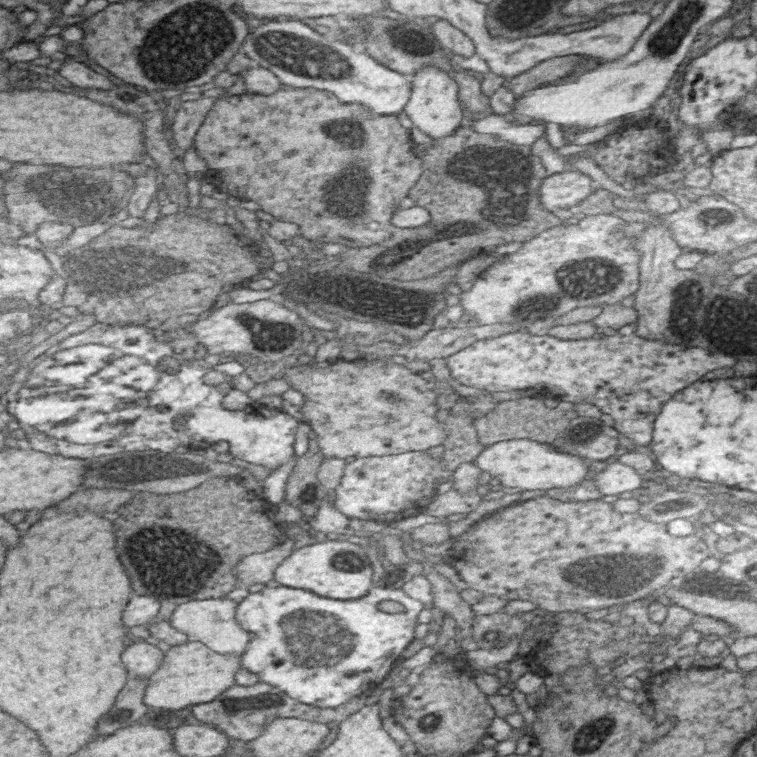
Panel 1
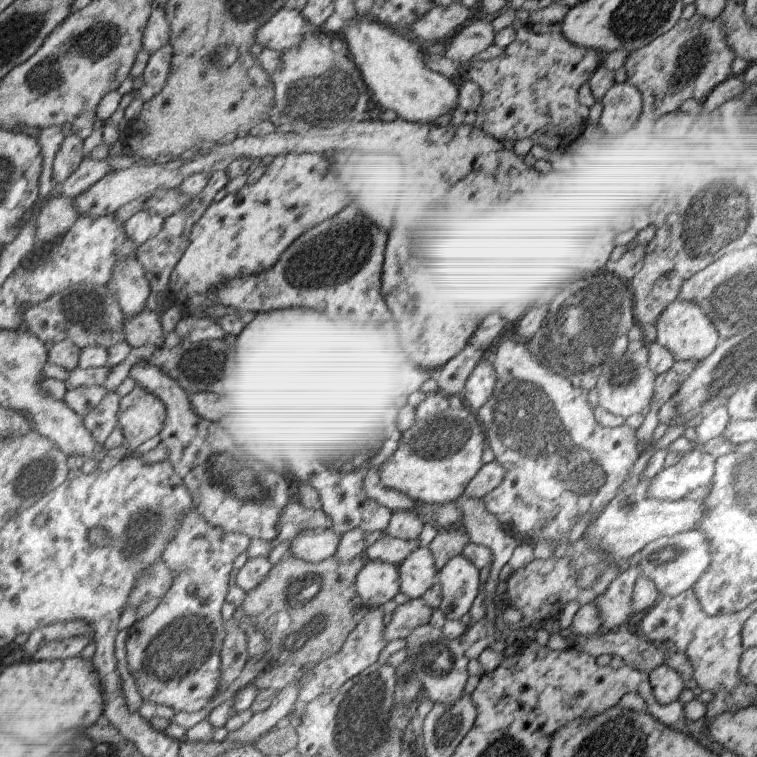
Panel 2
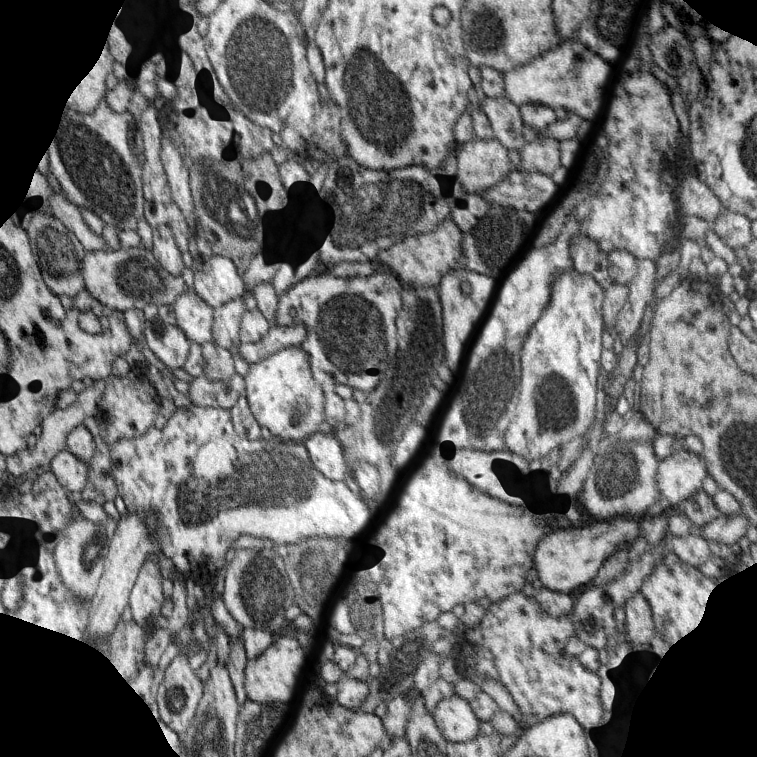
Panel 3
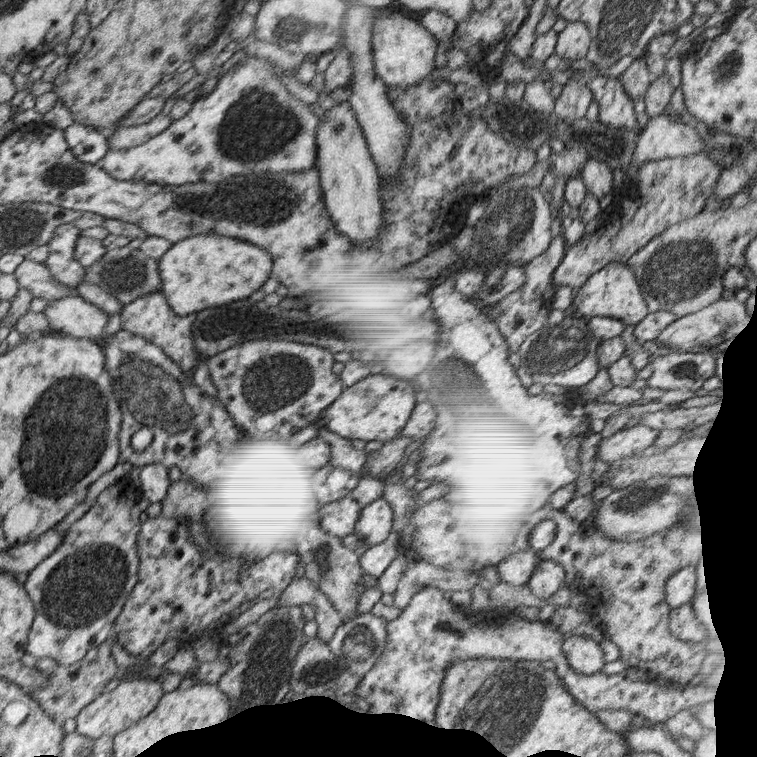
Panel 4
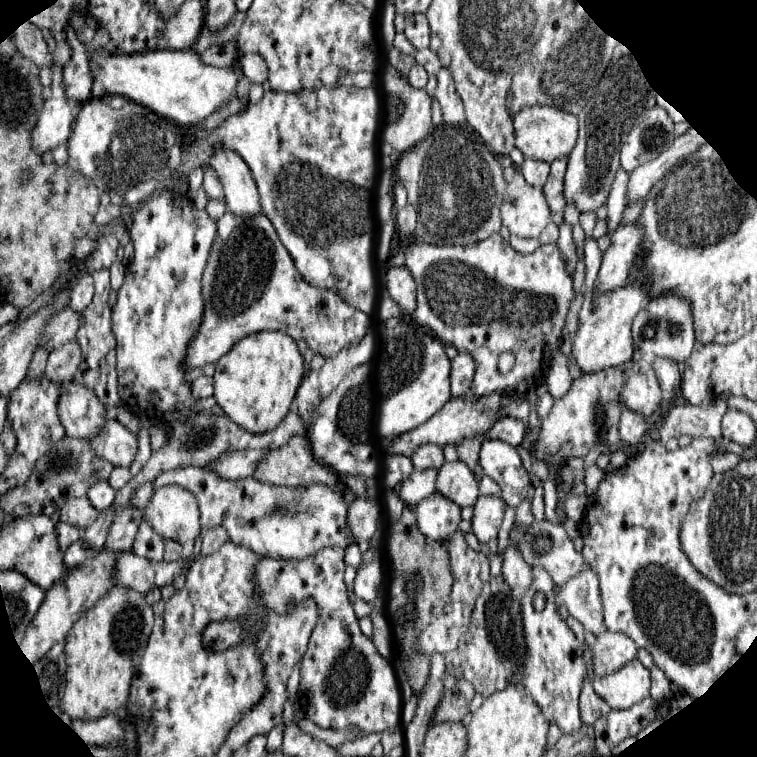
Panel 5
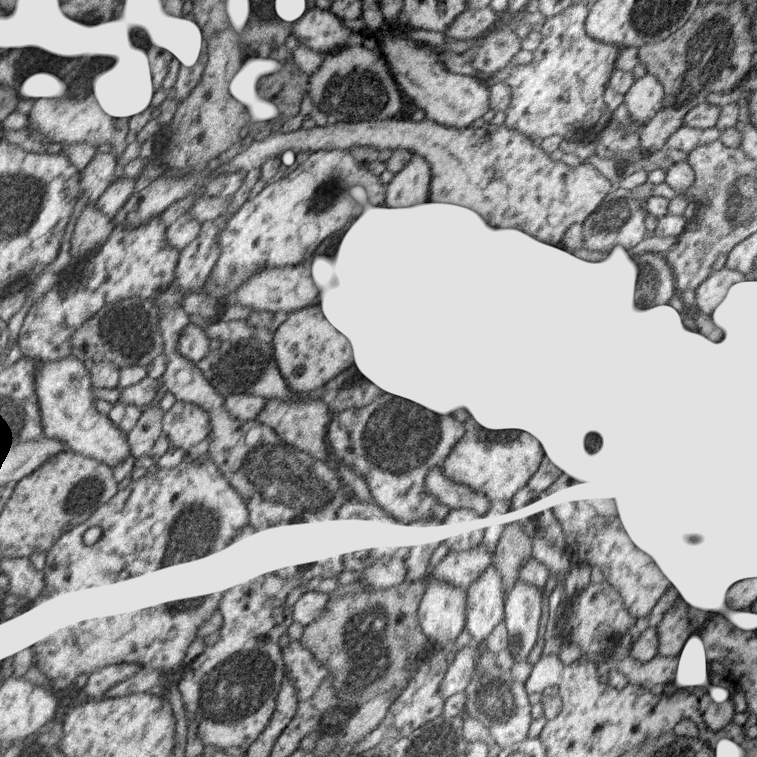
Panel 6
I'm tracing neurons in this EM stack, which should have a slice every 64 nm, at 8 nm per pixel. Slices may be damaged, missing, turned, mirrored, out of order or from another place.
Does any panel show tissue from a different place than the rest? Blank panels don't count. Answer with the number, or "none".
1

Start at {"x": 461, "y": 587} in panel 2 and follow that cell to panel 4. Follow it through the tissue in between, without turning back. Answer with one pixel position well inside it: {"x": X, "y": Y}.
{"x": 377, "y": 520}

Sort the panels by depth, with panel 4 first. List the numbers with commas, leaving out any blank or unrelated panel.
4, 3, 6, 2, 5

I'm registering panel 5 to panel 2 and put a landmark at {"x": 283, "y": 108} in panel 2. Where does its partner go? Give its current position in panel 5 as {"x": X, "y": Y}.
{"x": 109, "y": 184}

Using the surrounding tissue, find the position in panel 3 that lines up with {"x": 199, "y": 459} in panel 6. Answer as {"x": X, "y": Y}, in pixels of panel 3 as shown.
{"x": 443, "y": 150}

